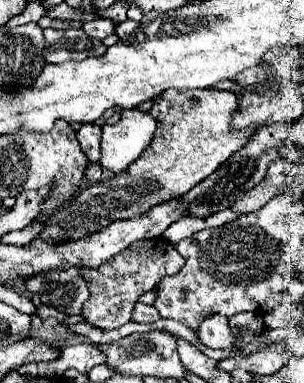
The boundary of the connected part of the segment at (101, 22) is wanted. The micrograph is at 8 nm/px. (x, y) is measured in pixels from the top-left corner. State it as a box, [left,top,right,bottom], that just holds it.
[83,19,115,39]

